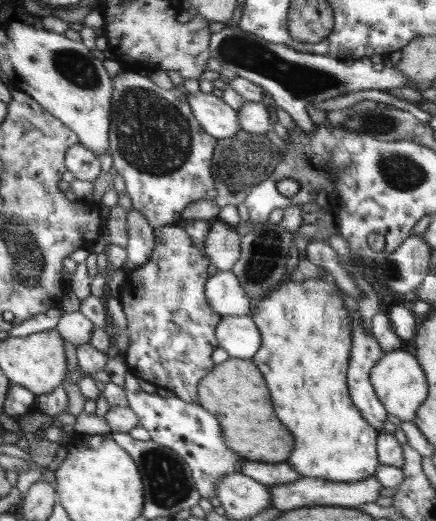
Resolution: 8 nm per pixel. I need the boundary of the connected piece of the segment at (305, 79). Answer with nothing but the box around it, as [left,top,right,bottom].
[210,25,411,135]

